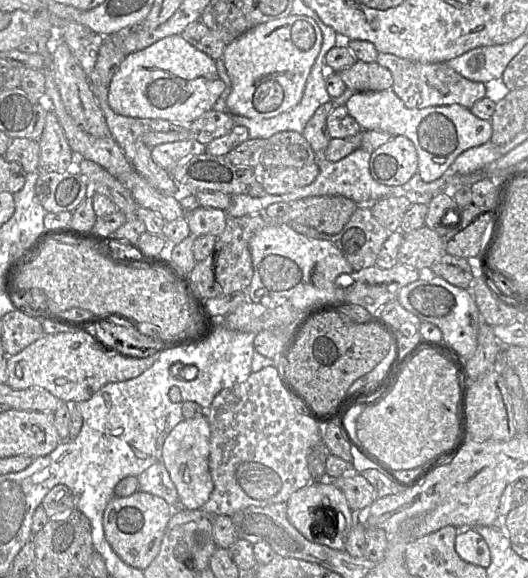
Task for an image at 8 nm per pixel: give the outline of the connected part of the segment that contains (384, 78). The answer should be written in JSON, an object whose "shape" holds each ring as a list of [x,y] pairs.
{"shape":[[[356,61],[338,73],[347,88],[356,92],[379,92],[390,89],[393,79],[390,71],[376,62]]]}

